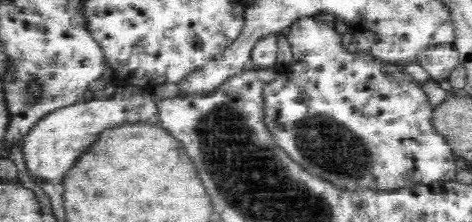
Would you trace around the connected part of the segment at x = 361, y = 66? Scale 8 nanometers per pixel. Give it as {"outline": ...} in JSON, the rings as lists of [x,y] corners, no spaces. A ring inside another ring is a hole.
{"outline":[[[316,16],[293,22],[286,35],[292,46],[289,65],[277,70],[277,78],[264,83],[263,124],[277,145],[307,174],[327,179],[337,187],[413,187],[413,183],[451,181],[455,179],[456,157],[447,142],[435,133],[431,124],[434,106],[407,71],[405,63],[387,63],[371,52],[351,53],[343,46],[333,24]]]}

